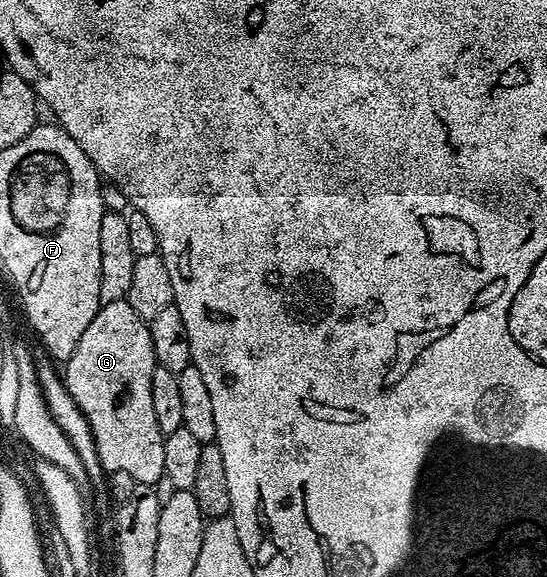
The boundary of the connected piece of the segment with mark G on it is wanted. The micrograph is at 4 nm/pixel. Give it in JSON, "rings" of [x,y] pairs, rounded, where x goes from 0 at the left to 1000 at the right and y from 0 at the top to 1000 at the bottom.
{"rings":[[[229,518],[225,522],[210,522],[208,525],[185,527],[183,536],[172,546],[172,553],[165,553],[165,567],[157,567],[157,575],[150,579],[150,588],[143,588],[143,601],[135,601],[135,615],[128,615],[128,622],[113,640],[113,652],[121,671],[128,678],[128,685],[135,685],[135,698],[143,698],[150,719],[157,719],[165,740],[172,747],[172,761],[179,775],[179,795],[186,795],[186,809],[192,821],[201,821],[208,816],[232,816],[234,821],[245,823],[250,837],[276,842],[283,842],[285,832],[300,825],[296,782],[300,780],[302,752],[293,749],[289,726],[282,726],[282,698],[274,692],[274,657],[287,636],[285,617],[282,615],[282,594],[274,588],[271,558],[263,555],[260,546],[252,546],[252,539],[245,539],[245,532],[238,532],[238,525]]]}

